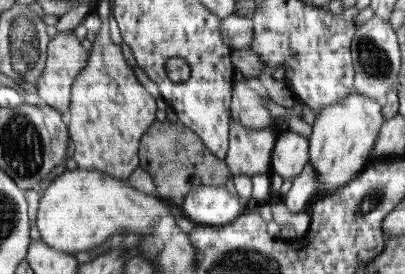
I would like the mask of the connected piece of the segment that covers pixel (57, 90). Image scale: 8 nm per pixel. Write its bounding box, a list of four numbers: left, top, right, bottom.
[36,33,88,112]

